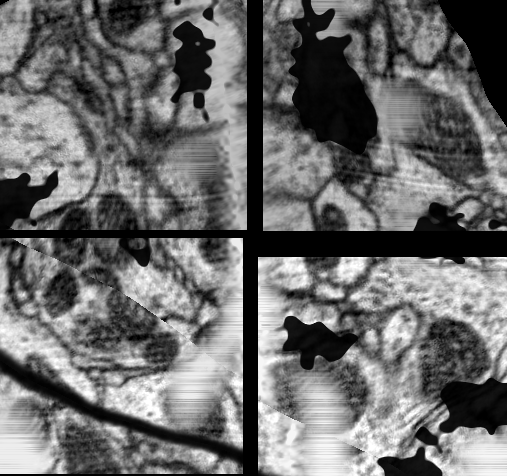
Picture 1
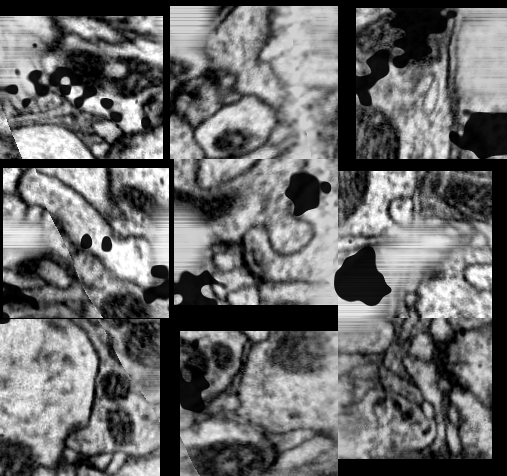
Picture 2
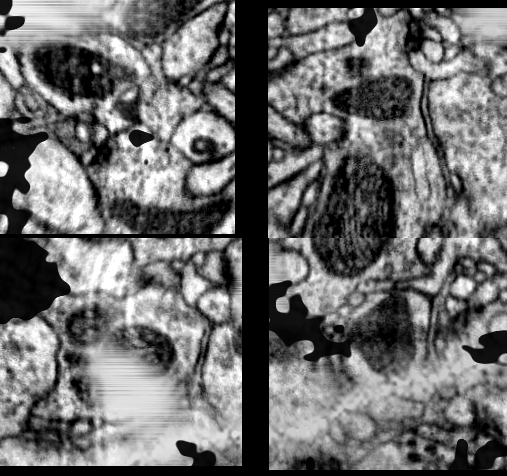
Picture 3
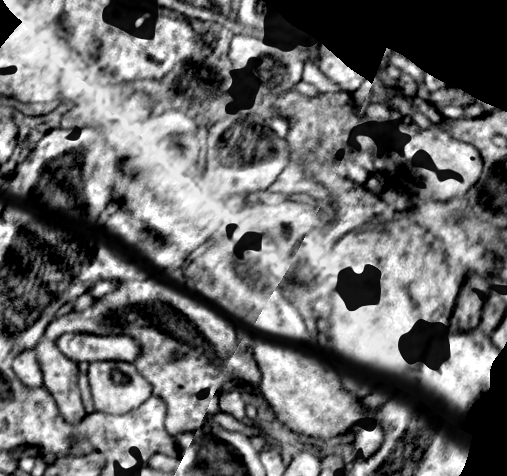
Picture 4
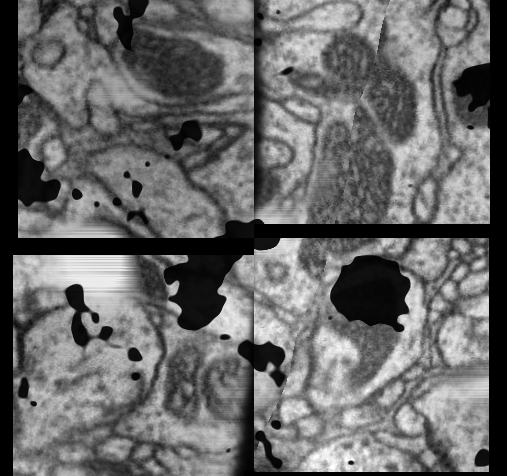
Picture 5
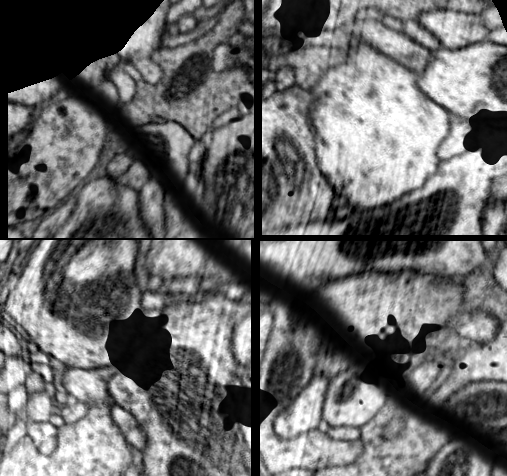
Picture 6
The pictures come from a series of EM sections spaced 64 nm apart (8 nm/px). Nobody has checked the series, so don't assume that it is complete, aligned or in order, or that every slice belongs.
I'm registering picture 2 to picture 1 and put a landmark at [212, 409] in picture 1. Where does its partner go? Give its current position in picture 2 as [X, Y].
[306, 336]

